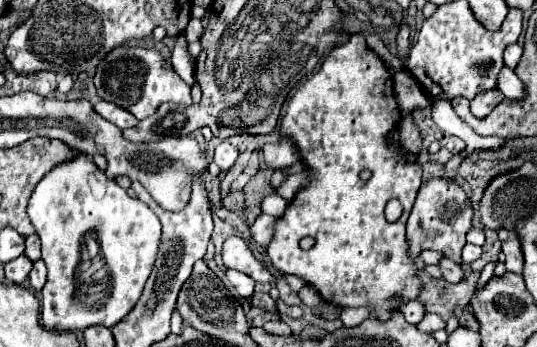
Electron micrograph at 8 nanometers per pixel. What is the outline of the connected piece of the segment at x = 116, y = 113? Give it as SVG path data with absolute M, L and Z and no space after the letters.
M100 100L100 102L94 106L94 110L96 110L102 118L106 118L108 122L116 124L116 126L122 128L122 130L124 130L124 128L134 128L134 126L138 124L138 120L136 120L128 110L120 108L120 106L112 104L112 102Z

